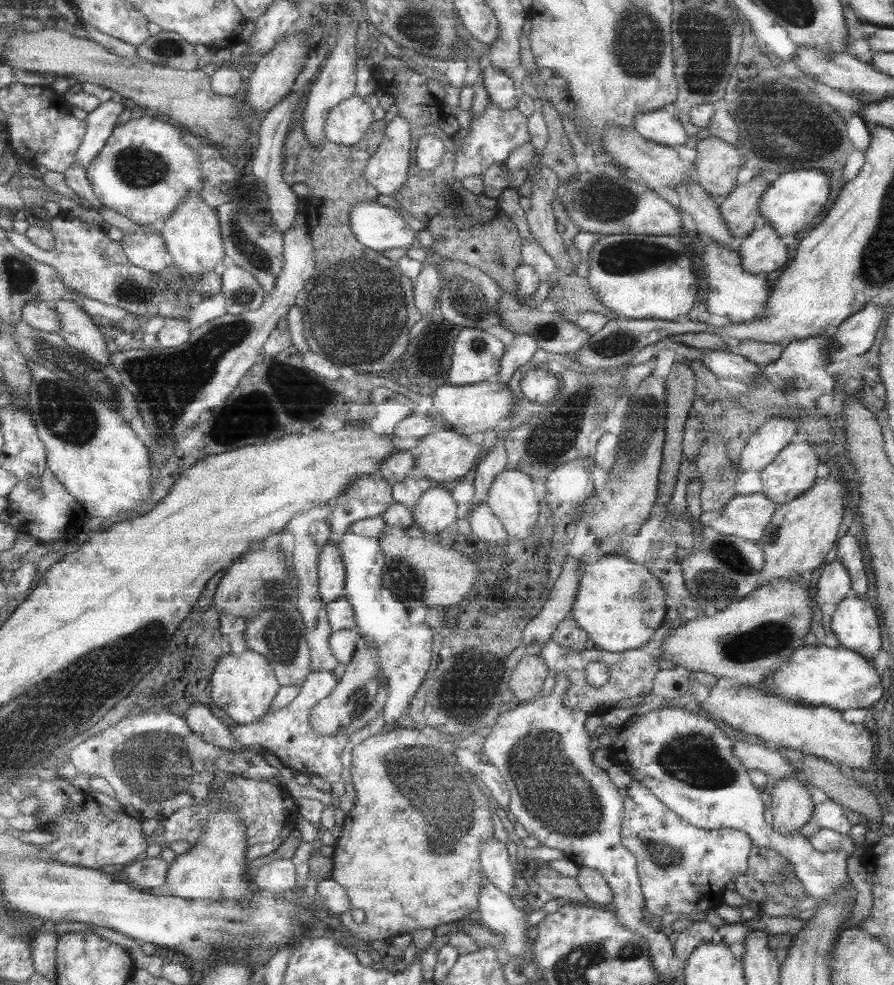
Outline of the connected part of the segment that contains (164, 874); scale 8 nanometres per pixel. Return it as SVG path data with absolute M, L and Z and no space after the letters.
M141 857L125 872L134 888L149 891L166 884L170 867L171 864L162 858Z

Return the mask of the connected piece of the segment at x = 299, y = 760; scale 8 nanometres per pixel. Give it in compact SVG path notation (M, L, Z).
M313 670L302 686L301 695L292 704L267 714L263 720L254 724L231 726L233 735L246 749L263 749L276 755L284 766L291 768L295 773L313 774L327 780L329 784L340 782L344 772L342 756L350 742L350 735L320 734L311 719L315 706L325 701L337 686L336 674L327 670Z

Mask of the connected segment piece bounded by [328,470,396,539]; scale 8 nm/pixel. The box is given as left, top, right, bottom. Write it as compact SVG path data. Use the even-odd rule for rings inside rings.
M381 470L356 477L346 492L339 496L336 506L332 508L331 517L328 519L332 525L334 539L341 539L345 534L351 532L351 526L358 521L386 514L394 502L396 500L393 484L383 477Z

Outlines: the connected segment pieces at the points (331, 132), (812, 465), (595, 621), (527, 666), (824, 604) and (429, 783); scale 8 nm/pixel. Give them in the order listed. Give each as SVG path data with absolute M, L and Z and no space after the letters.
M354 95L331 110L326 123L327 140L345 146L360 147L375 124L374 108L365 97Z
M790 442L760 471L766 498L777 506L798 498L817 479L816 467L819 463L813 445Z
M606 554L598 557L595 563L586 565L570 615L587 632L590 645L596 644L602 650L618 653L639 649L653 637L656 630L666 622L666 598L667 593L660 579L644 565L636 564L622 554Z
M526 654L512 670L510 690L516 703L530 702L538 697L542 691L544 680L550 674L549 668L543 663L540 656Z
M836 558L832 563L824 564L813 579L812 584L816 590L813 601L817 602L818 606L821 606L823 609L826 609L828 606L835 608L852 591L850 575L848 574L847 568L841 562L840 559Z
M408 725L385 729L384 732L368 737L364 742L359 744L353 750L353 782L358 792L358 801L356 808L347 814L344 830L340 838L336 840L334 851L335 869L333 870L333 878L340 882L346 888L352 899L352 910L363 910L365 912L365 920L358 924L354 918L354 912L348 911L342 915L344 926L354 932L354 936L364 941L371 940L387 940L390 941L394 936L400 934L412 934L416 930L426 930L426 928L438 928L442 924L450 924L450 922L460 921L468 914L472 914L474 910L478 910L480 905L480 890L484 888L484 874L482 871L482 860L479 854L482 852L483 842L488 837L492 837L492 812L490 812L490 804L488 798L480 792L480 788L476 786L476 776L466 770L464 766L458 764L456 756L454 756L454 748L450 744L440 744L440 737L432 732L420 732L420 730L410 730Z

